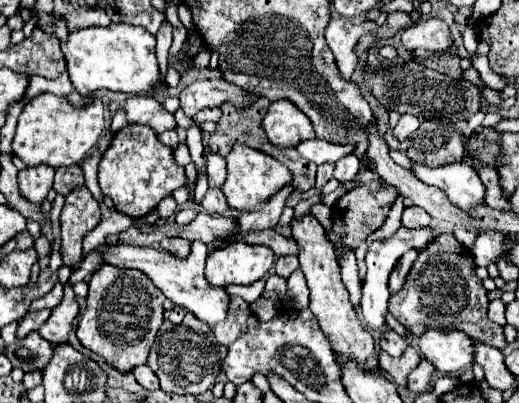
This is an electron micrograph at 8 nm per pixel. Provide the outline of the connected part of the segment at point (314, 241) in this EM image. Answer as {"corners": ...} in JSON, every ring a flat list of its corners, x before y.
{"corners":[[305,215,301,221,291,223,291,231,293,231,291,233,293,239,299,245,299,255,297,255,299,265,301,265,301,271,305,273,307,287,311,291,309,309,317,317,321,331,331,341,337,365,343,365,347,361,357,361,359,365,365,365,369,371,377,371,379,363,377,363,377,353,375,353,375,341,371,333,361,325,359,315,349,301,349,293,339,275,337,255,335,255,333,243,325,235,325,229,319,225,319,221,313,215]]}

